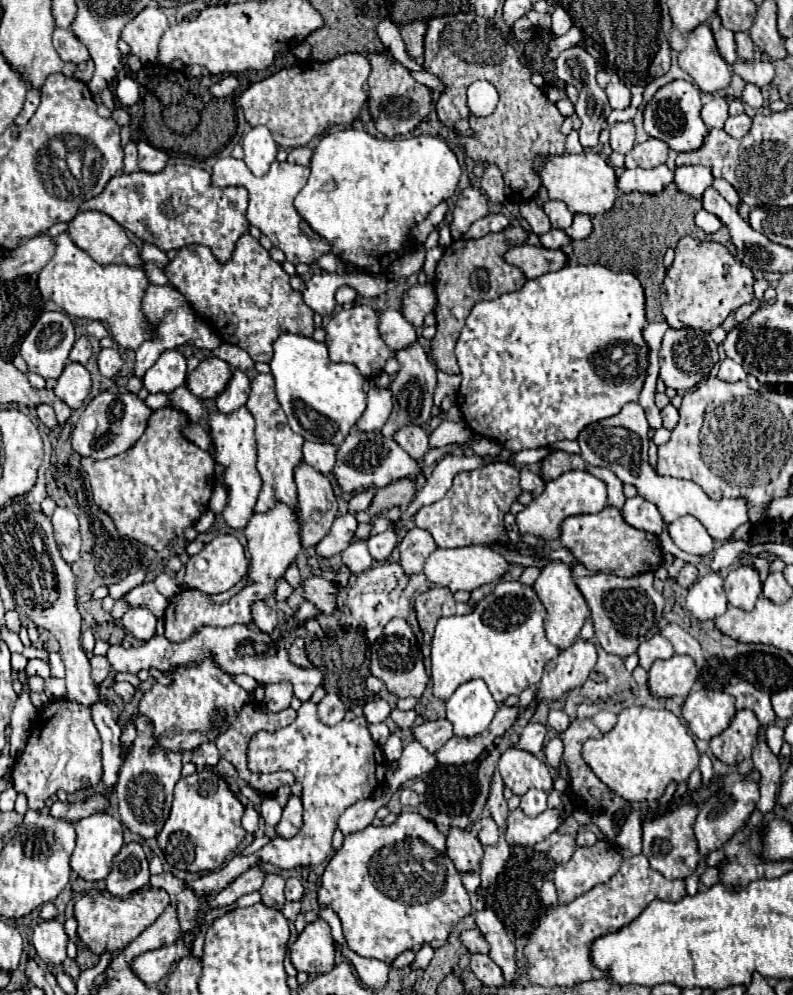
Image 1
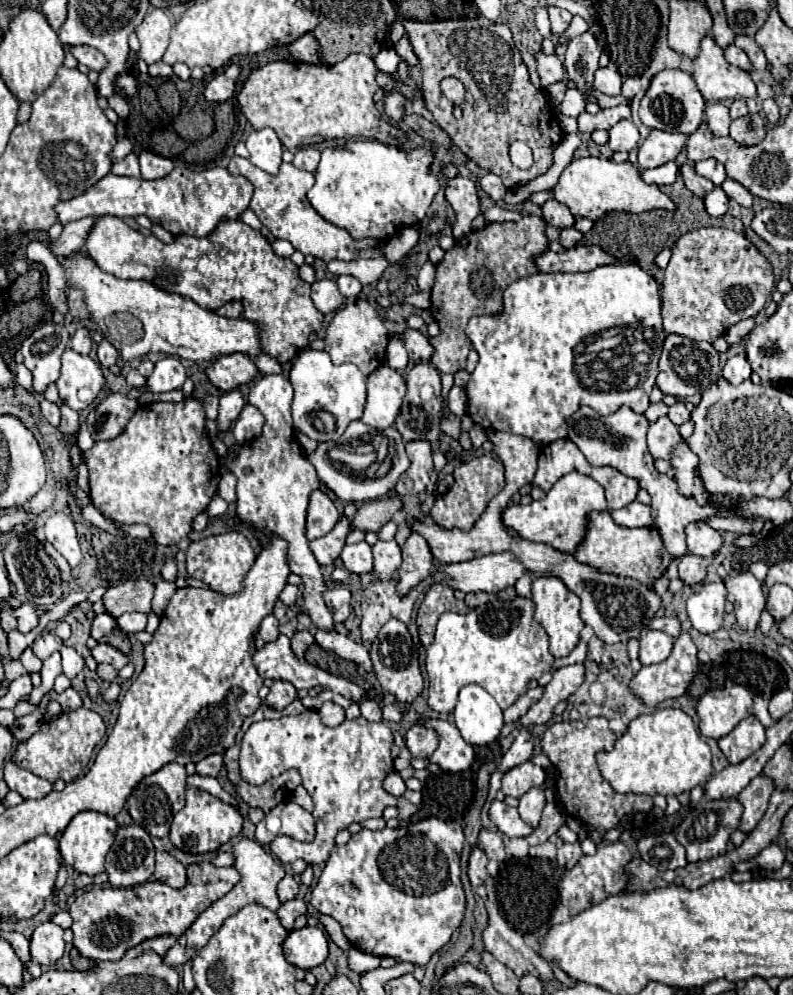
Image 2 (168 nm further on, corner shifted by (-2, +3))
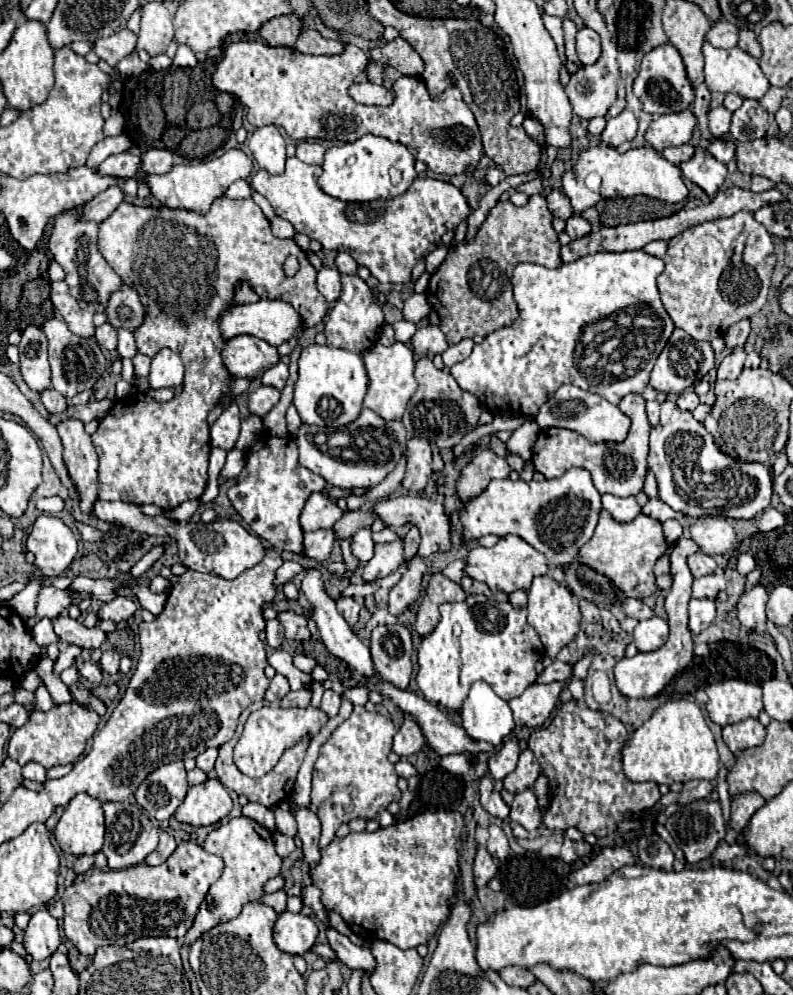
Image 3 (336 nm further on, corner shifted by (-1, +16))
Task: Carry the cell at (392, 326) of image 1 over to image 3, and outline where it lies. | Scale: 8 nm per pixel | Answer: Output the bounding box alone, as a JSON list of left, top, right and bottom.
[410,324,448,356]

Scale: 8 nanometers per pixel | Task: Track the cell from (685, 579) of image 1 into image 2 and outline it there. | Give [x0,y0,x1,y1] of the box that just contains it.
[679,555,707,585]

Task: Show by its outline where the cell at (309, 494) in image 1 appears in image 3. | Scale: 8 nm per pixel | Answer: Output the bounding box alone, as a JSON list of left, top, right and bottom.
[300,492,342,532]

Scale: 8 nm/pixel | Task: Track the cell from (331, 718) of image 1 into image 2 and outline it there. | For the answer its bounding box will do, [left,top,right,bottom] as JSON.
[319,701,345,727]

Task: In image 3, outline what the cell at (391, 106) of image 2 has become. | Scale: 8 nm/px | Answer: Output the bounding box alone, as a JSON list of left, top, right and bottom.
[350,81,394,106]

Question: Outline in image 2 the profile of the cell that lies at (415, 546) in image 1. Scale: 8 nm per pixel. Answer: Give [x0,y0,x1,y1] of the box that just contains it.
[397,533,433,593]

